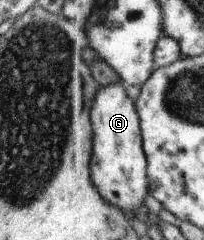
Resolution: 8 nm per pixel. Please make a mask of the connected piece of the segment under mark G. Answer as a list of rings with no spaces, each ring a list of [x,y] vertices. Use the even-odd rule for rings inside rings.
[[[125,84],[99,88],[95,107],[92,108],[95,130],[94,159],[91,161],[92,183],[100,195],[123,211],[136,209],[148,195],[148,159],[144,151],[143,129],[139,110],[126,93]]]

